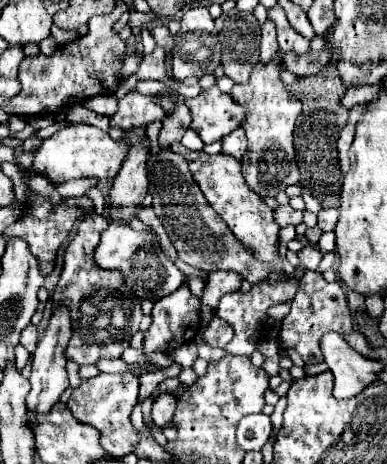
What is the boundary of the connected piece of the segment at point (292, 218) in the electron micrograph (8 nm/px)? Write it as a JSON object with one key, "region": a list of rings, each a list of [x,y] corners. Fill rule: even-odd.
{"region":[[[278,206],[274,210],[274,216],[276,216],[276,224],[280,228],[284,228],[284,226],[298,226],[302,222],[302,212],[294,210],[292,206]]]}

